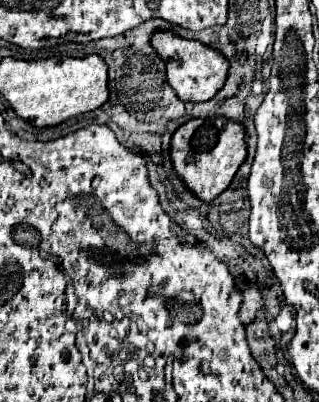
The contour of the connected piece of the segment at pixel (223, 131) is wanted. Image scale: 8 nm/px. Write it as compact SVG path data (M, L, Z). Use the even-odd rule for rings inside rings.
M192 118L184 122L172 136L172 164L184 184L200 198L200 200L214 200L222 194L234 174L238 172L240 164L246 160L246 134L244 124L230 120L230 118Z

